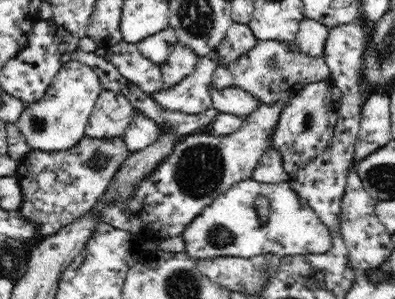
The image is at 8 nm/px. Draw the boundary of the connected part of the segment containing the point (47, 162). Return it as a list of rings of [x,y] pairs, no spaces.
[[[84,137],[77,146],[72,146],[69,150],[43,152],[32,151],[25,159],[20,161],[15,177],[22,189],[22,200],[19,212],[32,223],[38,225],[40,233],[43,235],[53,235],[60,232],[64,226],[70,226],[72,222],[82,218],[90,209],[96,207],[104,196],[110,180],[115,178],[115,174],[121,164],[131,156],[127,150],[123,138],[90,138]]]

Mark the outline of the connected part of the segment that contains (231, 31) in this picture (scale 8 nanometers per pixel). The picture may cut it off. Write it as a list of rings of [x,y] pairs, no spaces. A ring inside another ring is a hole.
[[[233,22],[226,31],[224,40],[214,48],[218,64],[228,66],[238,60],[256,44],[256,37],[247,24]]]

